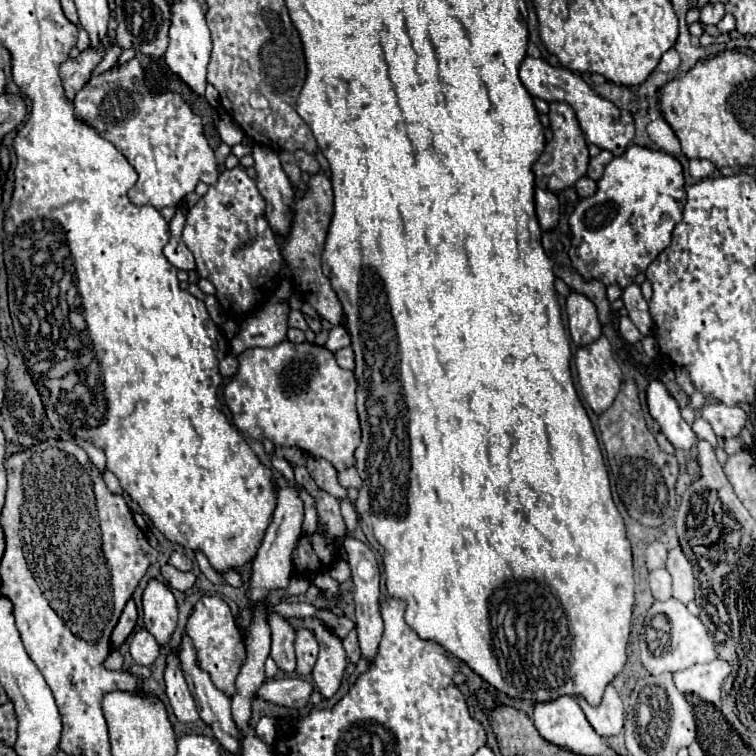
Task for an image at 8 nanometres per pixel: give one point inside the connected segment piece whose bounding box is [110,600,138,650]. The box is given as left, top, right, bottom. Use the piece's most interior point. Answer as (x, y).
(122, 630)

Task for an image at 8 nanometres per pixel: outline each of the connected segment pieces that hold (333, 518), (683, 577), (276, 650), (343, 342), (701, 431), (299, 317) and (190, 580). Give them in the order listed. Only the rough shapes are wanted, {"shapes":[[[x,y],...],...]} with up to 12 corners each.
{"shapes":[[[304,466],[296,480],[315,499],[326,534],[344,538],[339,502],[316,485]],[[680,548],[670,550],[666,570],[674,598],[694,600],[694,572]],[[278,612],[268,616],[272,658],[294,672],[296,630]],[[344,326],[330,330],[326,348],[330,352],[350,346]],[[696,418],[692,430],[716,448],[716,434],[704,418]],[[290,310],[288,326],[308,330],[306,318],[300,310]],[[170,564],[162,566],[162,576],[180,592],[194,584],[194,572],[180,572]]]}

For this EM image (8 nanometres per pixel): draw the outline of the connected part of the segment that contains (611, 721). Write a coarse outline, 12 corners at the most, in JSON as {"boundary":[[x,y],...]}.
{"boundary":[[608,684],[602,702],[576,698],[600,736],[616,736],[624,726],[622,700]]}

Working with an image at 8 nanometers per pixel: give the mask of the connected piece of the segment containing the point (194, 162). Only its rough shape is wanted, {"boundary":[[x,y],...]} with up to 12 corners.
{"boundary":[[136,56],[76,94],[80,120],[136,168],[136,206],[216,184],[202,118],[152,96]]}

